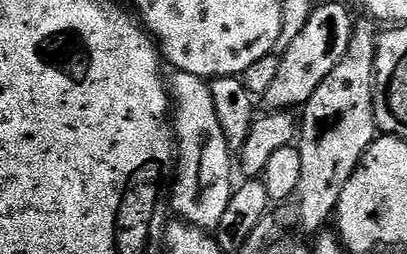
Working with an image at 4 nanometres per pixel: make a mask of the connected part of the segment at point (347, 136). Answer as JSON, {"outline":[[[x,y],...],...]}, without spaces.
{"outline":[[[364,16],[353,25],[348,55],[318,84],[318,92],[302,107],[304,122],[298,126],[298,149],[302,156],[302,177],[291,203],[296,222],[315,235],[333,221],[344,185],[354,176],[360,157],[378,137],[376,129],[376,44],[378,26]]]}

